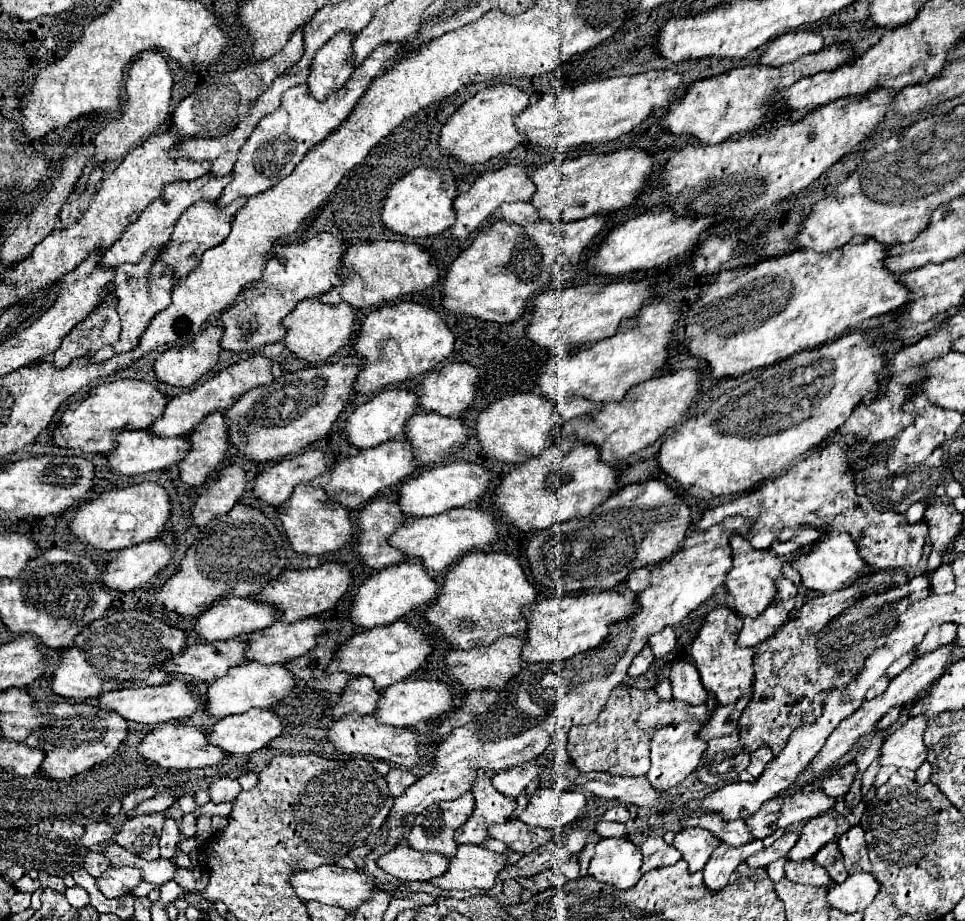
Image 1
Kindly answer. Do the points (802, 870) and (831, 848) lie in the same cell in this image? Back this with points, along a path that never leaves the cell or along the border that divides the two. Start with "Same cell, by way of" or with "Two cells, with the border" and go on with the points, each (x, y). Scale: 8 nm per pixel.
Two cells, with the border (813, 858), (821, 867), (823, 867), (823, 869), (825, 869), (825, 871), (829, 874), (829, 877), (831, 877), (834, 883)

